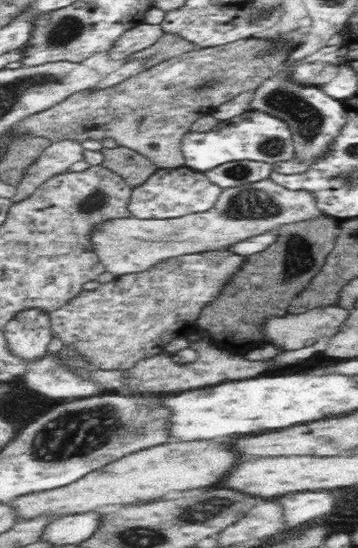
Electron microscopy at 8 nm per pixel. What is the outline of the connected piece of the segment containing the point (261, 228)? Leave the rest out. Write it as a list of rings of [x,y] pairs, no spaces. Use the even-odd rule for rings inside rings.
[[[270,179],[258,181],[253,186],[243,184],[235,188],[224,188],[218,198],[209,210],[186,214],[179,218],[140,219],[129,216],[101,220],[91,224],[89,232],[85,234],[86,242],[91,244],[92,252],[97,255],[105,271],[120,277],[145,272],[167,258],[197,252],[221,251],[235,242],[272,232],[277,226],[321,214],[314,190],[289,190],[281,188]],[[265,200],[271,200],[277,212],[269,212],[269,204],[265,204]]]

